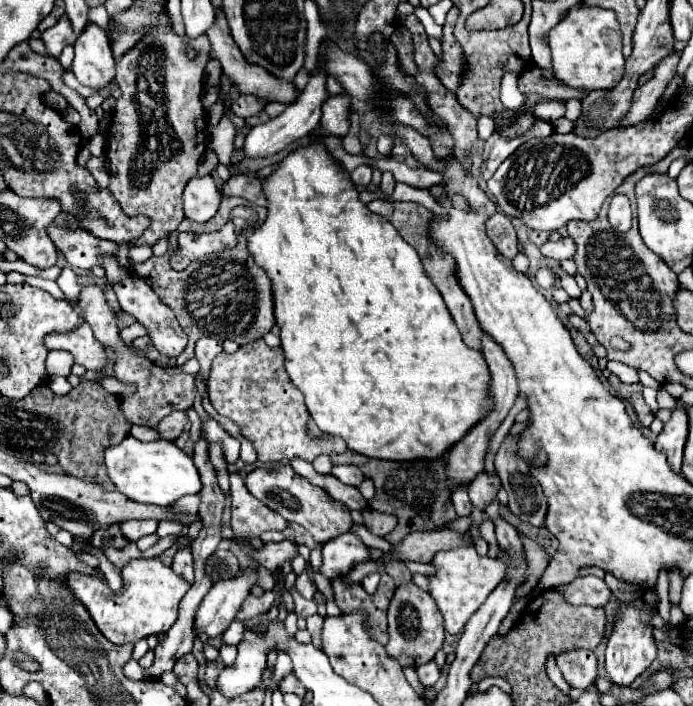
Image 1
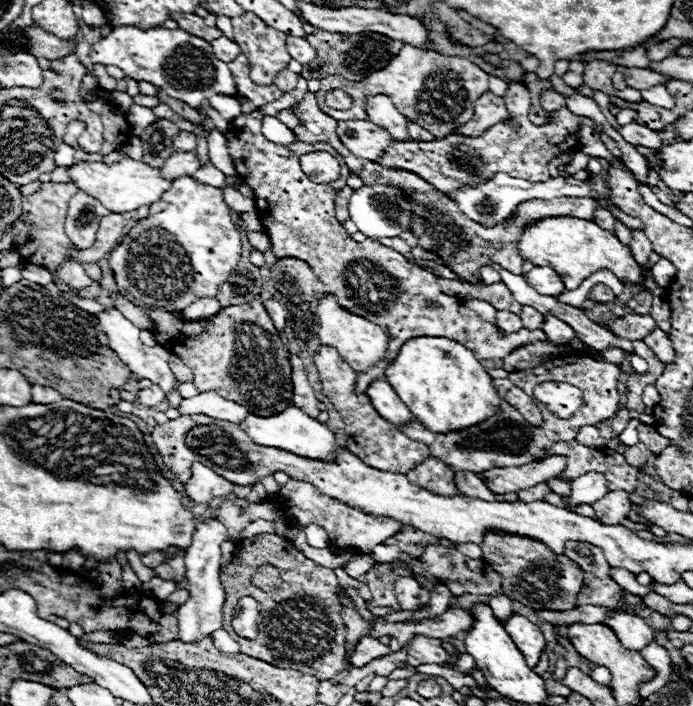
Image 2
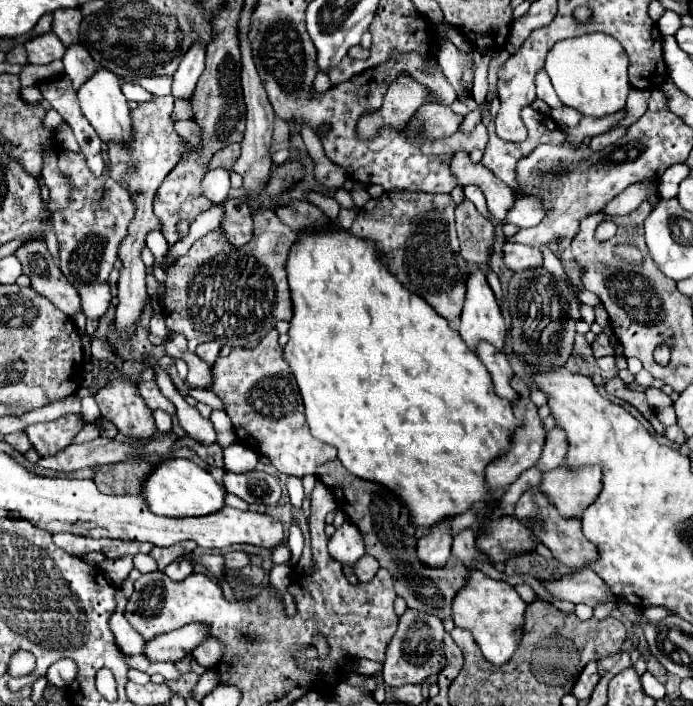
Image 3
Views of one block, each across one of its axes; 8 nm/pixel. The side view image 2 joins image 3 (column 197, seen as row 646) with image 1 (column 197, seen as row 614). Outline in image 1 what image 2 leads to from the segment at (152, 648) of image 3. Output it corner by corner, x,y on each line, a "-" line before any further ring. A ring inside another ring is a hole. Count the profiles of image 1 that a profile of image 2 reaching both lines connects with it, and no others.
246,570
244,576
216,582
200,602
200,608
194,616
194,632
206,634
208,638
220,636
236,618
236,612
250,594
254,582
256,570

